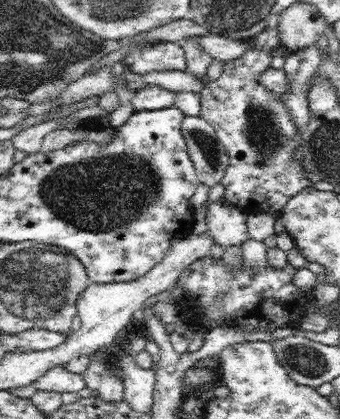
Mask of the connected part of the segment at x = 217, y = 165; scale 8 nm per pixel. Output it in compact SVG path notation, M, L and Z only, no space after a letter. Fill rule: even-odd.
M186 115L181 131L201 184L211 188L221 184L229 158L215 128L200 116Z

